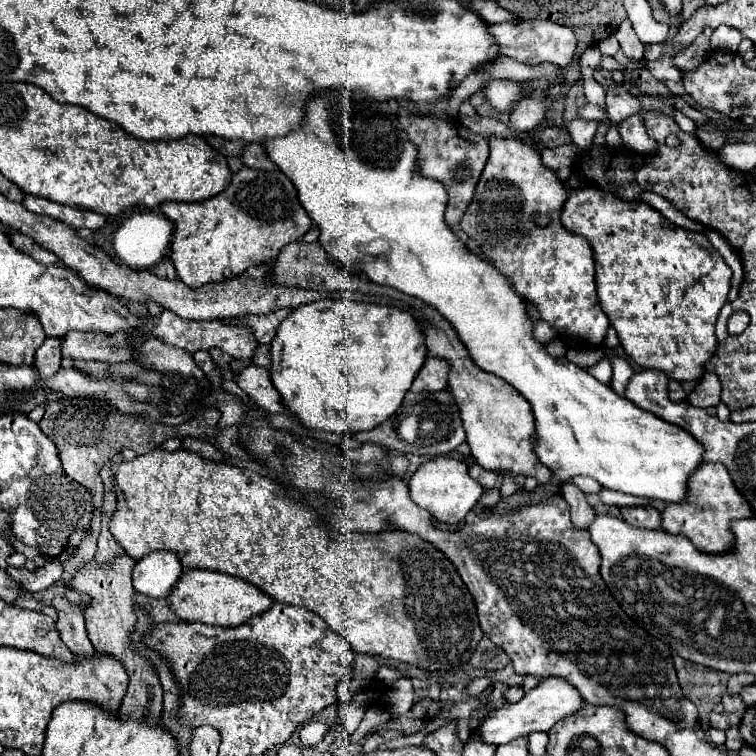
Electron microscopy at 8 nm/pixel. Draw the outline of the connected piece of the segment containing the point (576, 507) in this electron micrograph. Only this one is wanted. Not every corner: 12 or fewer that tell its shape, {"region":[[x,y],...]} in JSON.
{"region":[[576,484],[562,486],[570,504],[572,522],[588,528],[596,518],[594,508],[586,502]]}

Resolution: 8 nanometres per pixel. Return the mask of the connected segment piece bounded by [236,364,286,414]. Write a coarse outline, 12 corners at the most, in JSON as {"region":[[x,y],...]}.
{"region":[[250,364],[236,384],[270,414],[284,414],[266,368]]}

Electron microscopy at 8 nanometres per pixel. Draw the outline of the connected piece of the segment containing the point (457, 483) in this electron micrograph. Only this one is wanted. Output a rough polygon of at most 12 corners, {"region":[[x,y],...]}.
{"region":[[438,456],[414,472],[412,500],[458,524],[484,488],[466,462]]}

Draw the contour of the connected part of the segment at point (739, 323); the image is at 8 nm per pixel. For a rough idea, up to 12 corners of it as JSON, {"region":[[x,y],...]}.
{"region":[[737,311],[728,321],[730,335],[737,335],[749,324],[747,312]]}

